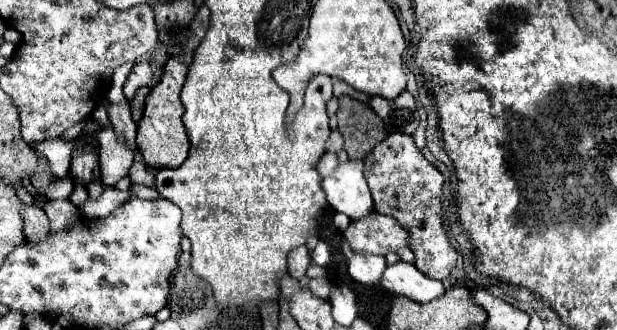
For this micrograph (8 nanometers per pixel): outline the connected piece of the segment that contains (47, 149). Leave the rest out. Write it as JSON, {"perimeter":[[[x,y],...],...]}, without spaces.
{"perimeter":[[[54,138],[54,140],[44,140],[44,142],[32,146],[36,152],[40,152],[40,154],[44,154],[48,158],[50,172],[52,172],[54,178],[68,176],[72,154],[78,145],[75,147],[67,142],[62,140],[62,138]]]}

